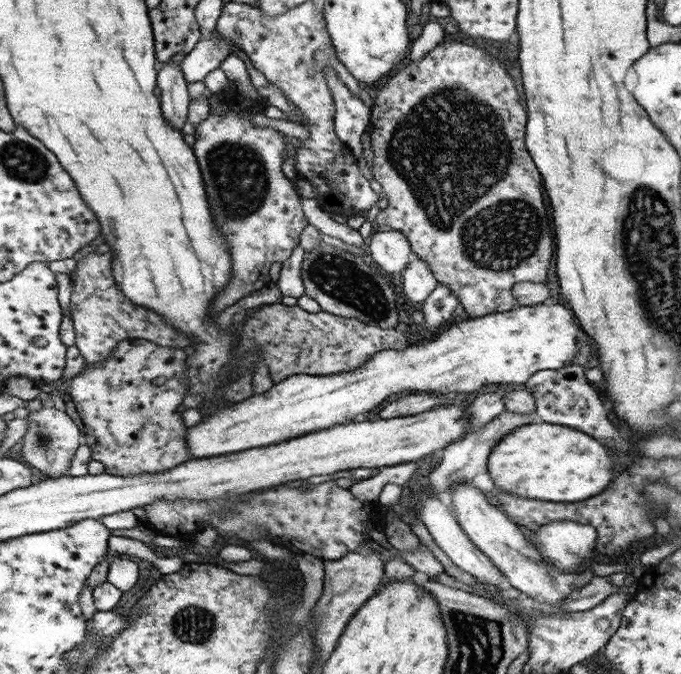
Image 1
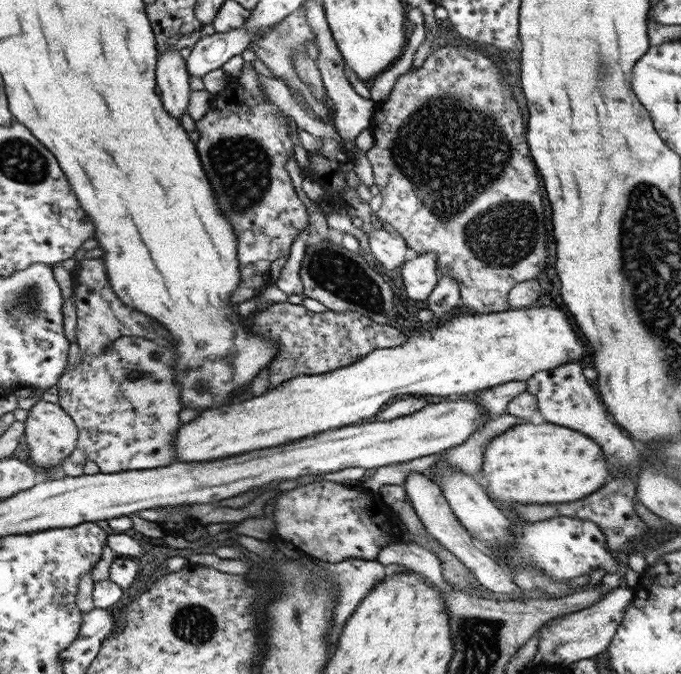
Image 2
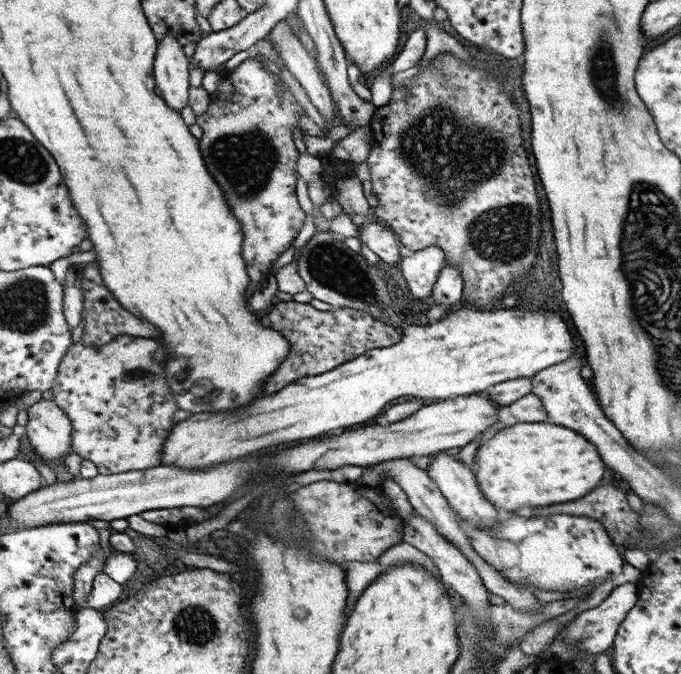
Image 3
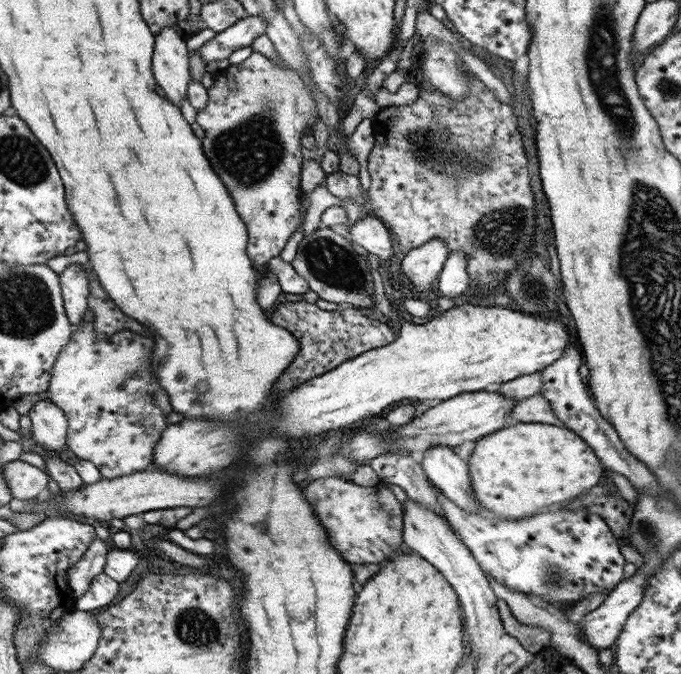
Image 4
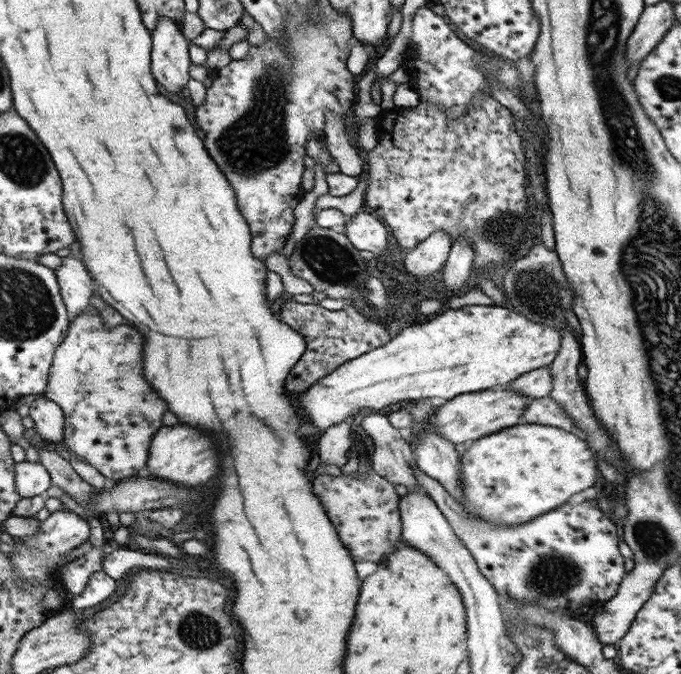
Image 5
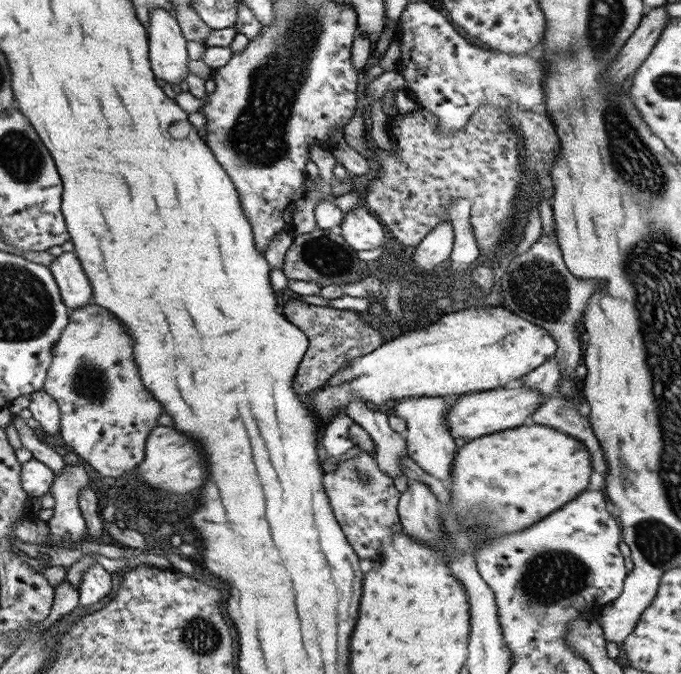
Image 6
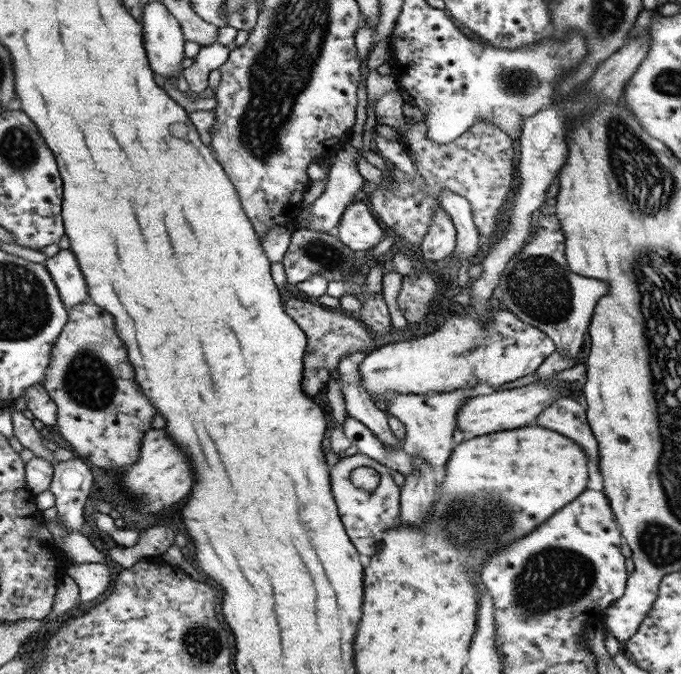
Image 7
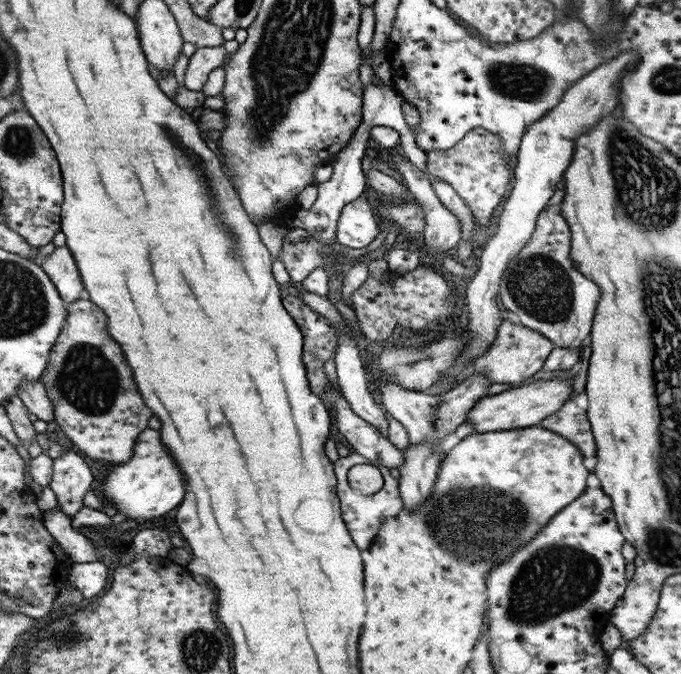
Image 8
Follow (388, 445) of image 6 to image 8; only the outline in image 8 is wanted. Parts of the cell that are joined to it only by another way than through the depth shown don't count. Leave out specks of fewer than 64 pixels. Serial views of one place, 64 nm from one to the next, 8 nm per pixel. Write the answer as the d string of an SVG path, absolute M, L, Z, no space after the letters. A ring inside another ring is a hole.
M342 331L339 334L338 352L336 352L335 356L334 364L336 364L336 378L338 379L342 394L348 399L352 410L358 413L360 418L366 419L369 423L372 423L372 426L375 426L387 438L387 430L389 429L389 422L387 420L388 415L386 415L386 412L378 403L373 390L370 389L368 374L362 365L360 352L357 349L355 340L348 331Z

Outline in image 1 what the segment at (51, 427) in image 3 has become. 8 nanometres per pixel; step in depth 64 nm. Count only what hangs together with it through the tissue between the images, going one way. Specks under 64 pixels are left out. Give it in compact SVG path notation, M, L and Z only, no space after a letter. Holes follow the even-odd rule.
M43 406L40 410L31 412L27 416L28 428L23 436L22 442L22 456L27 462L28 466L40 470L47 477L60 477L60 474L68 475L66 472L70 466L70 460L76 452L76 448L80 446L80 426L73 420L68 413L60 411L52 406Z

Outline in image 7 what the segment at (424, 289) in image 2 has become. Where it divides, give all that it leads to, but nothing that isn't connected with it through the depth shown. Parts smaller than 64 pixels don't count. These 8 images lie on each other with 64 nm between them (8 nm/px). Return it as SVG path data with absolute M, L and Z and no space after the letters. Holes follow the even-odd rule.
M441 206L434 210L428 232L418 246L424 260L442 260L456 248L457 230Z

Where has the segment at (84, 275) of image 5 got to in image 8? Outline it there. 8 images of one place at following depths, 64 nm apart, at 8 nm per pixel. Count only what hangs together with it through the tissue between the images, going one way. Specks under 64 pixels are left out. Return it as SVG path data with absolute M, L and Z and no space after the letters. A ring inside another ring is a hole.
M66 245L56 247L51 254L41 258L40 262L68 304L85 297L76 261Z

